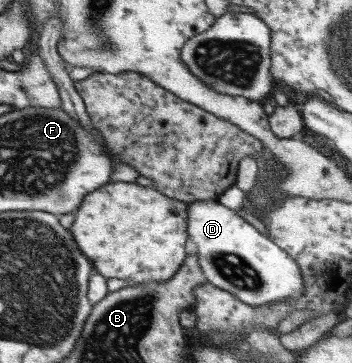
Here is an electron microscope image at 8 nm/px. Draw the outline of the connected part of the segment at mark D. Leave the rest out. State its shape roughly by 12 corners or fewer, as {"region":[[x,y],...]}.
{"region":[[217,199],[189,202],[206,280],[246,305],[306,289],[299,265]]}

